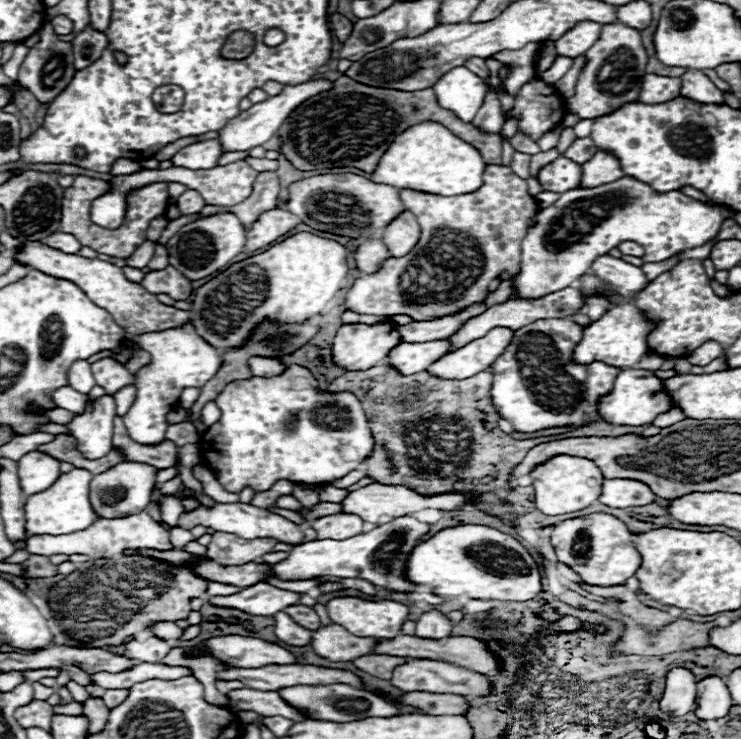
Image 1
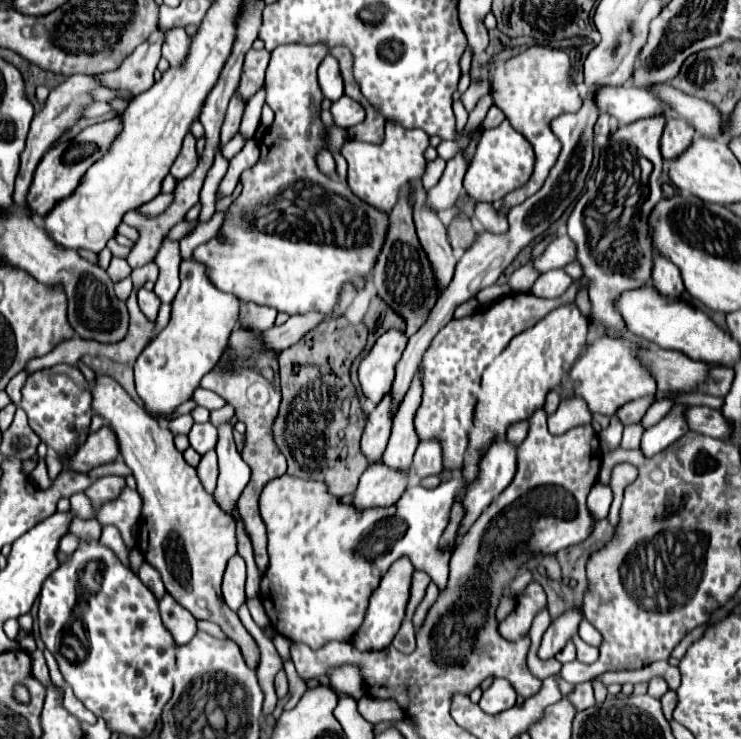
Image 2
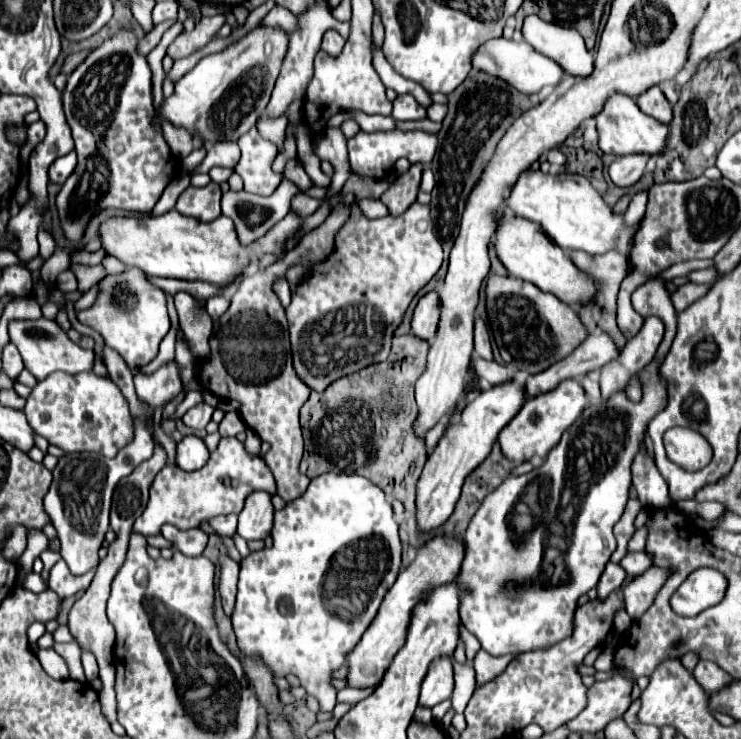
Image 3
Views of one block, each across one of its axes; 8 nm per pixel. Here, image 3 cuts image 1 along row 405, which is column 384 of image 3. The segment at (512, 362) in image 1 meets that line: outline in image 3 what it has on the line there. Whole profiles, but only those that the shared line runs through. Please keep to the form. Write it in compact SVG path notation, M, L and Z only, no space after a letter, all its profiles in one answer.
M326 472L312 478L302 496L274 512L272 540L272 548L252 552L240 566L238 596L232 612L238 648L244 654L258 654L276 678L290 672L298 676L306 694L318 698L320 712L332 712L336 690L330 686L330 676L344 664L344 656L366 632L398 576L402 544L392 504L364 476Z

